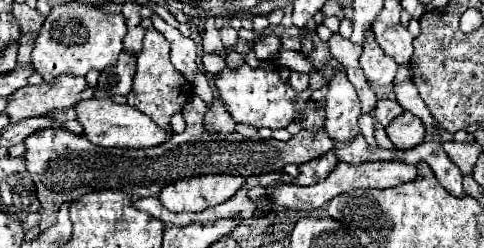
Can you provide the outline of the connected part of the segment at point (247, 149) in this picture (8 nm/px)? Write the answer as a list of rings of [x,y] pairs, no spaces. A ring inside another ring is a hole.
[[[192,95],[182,111],[186,121],[186,131],[180,135],[170,137],[162,145],[148,147],[148,149],[106,149],[92,145],[84,135],[70,133],[64,125],[60,127],[46,127],[38,129],[24,141],[24,161],[26,169],[32,175],[36,185],[38,201],[40,201],[40,231],[46,231],[54,225],[56,213],[62,203],[74,201],[86,193],[100,191],[100,189],[120,189],[132,197],[154,197],[158,195],[168,183],[192,177],[192,175],[206,175],[206,173],[232,173],[232,175],[262,175],[270,171],[282,171],[286,163],[306,163],[318,159],[320,155],[332,149],[332,139],[326,131],[300,131],[290,141],[200,141],[198,125],[202,125],[204,117],[204,101],[198,95]]]

